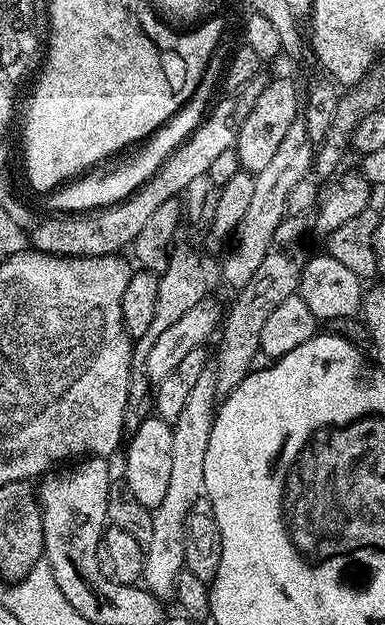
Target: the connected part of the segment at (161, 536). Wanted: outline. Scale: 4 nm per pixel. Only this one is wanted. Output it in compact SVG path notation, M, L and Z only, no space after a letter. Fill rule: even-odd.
M210 369L202 371L180 417L176 417L172 424L172 474L168 480L168 489L164 492L164 501L160 501L160 505L153 508L152 541L144 545L146 560L141 577L146 590L163 601L173 596L176 577L180 577L185 568L186 518L194 502L203 498L206 490L204 453L208 453L208 437L212 433L216 414L215 385L214 371Z

